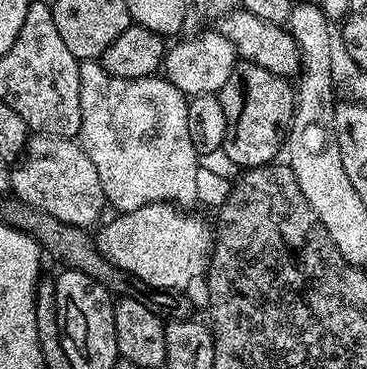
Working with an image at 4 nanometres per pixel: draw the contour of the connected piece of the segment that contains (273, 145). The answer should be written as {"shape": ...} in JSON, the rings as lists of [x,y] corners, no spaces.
{"shape":[[[242,60],[232,68],[224,88],[217,93],[220,108],[224,108],[226,139],[222,142],[224,152],[232,164],[240,168],[268,166],[279,157],[286,141],[296,109],[296,90],[287,79],[268,72],[256,64]]]}

